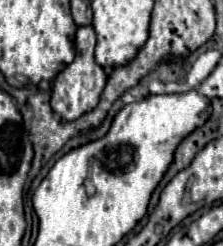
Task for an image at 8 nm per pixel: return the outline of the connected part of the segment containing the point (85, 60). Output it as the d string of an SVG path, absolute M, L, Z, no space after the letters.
M81 25L75 35L75 59L55 77L51 87L51 107L65 121L73 121L81 117L83 113L91 111L99 103L99 95L105 87L107 75L103 67L95 63L93 49L95 49L95 31L91 25Z

